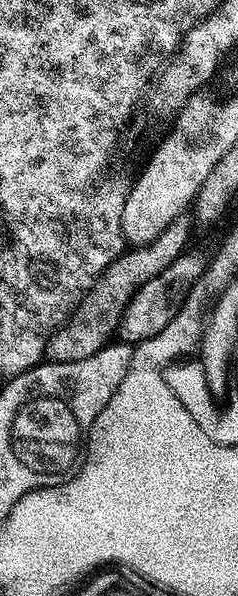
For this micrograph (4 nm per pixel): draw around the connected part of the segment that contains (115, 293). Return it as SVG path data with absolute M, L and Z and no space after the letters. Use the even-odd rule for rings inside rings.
M187 214L178 216L170 221L168 228L163 231L153 243L135 246L125 250L114 262L96 278L96 283L82 297L82 301L73 309L72 315L55 333L48 338L44 349L44 359L49 363L73 363L90 358L98 353L119 332L122 313L126 313L126 305L146 285L146 281L154 281L162 269L166 269L178 256L185 254L188 237L192 233L194 223Z

